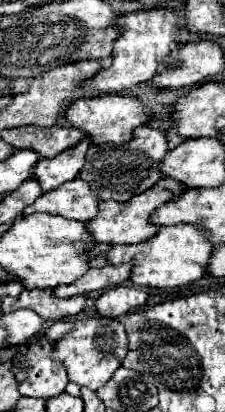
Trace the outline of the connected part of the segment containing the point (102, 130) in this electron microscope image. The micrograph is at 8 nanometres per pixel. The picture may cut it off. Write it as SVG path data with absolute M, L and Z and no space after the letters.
M106 94L98 98L84 98L72 102L66 110L68 122L82 130L86 136L92 138L92 144L124 144L132 140L132 132L136 126L146 124L146 116L142 112L142 102L130 96L120 96L120 94Z

